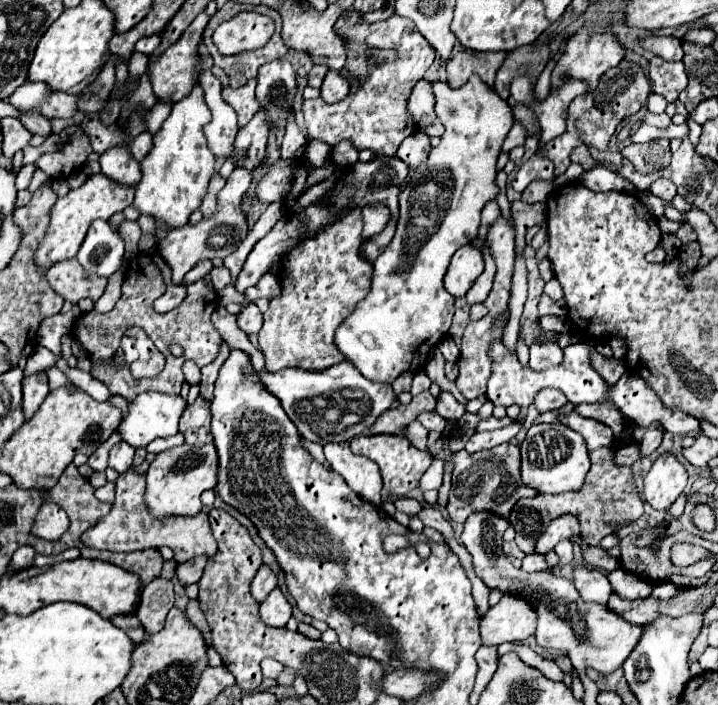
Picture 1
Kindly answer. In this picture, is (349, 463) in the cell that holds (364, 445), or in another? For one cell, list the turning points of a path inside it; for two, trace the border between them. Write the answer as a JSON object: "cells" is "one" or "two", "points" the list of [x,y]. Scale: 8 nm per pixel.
{"cells":"two","points":[[350,441],[350,448],[354,454],[365,456],[378,465],[383,482],[383,492]]}

